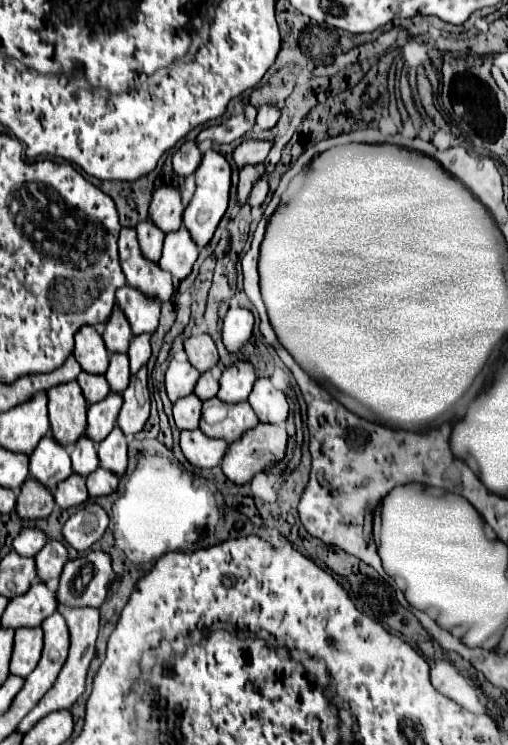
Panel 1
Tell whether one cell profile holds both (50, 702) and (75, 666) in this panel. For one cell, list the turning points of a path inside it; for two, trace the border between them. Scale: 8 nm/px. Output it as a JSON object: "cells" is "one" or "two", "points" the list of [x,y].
{"cells":"one","points":[[65,675]]}

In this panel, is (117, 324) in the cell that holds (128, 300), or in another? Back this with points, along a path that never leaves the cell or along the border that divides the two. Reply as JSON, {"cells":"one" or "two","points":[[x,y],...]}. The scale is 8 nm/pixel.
{"cells":"two","points":[[116,306],[120,308],[120,311],[124,312],[125,316],[127,316],[128,323],[131,325],[132,335]]}

